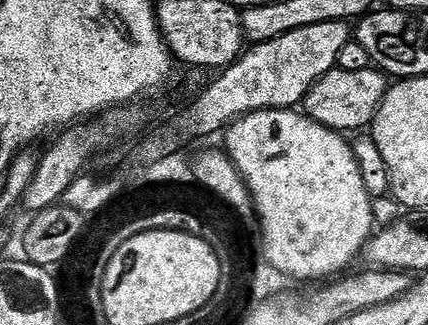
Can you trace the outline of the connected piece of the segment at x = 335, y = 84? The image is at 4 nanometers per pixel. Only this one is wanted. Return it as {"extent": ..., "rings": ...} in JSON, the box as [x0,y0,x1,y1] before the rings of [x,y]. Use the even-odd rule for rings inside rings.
{"extent":[301,68,388,132],"rings":[[[336,68],[318,78],[313,88],[309,88],[301,103],[301,110],[306,117],[331,130],[348,132],[347,130],[359,130],[362,126],[364,129],[370,127],[375,118],[381,100],[387,95],[388,85],[388,75],[378,68],[361,72],[345,72]]]}

